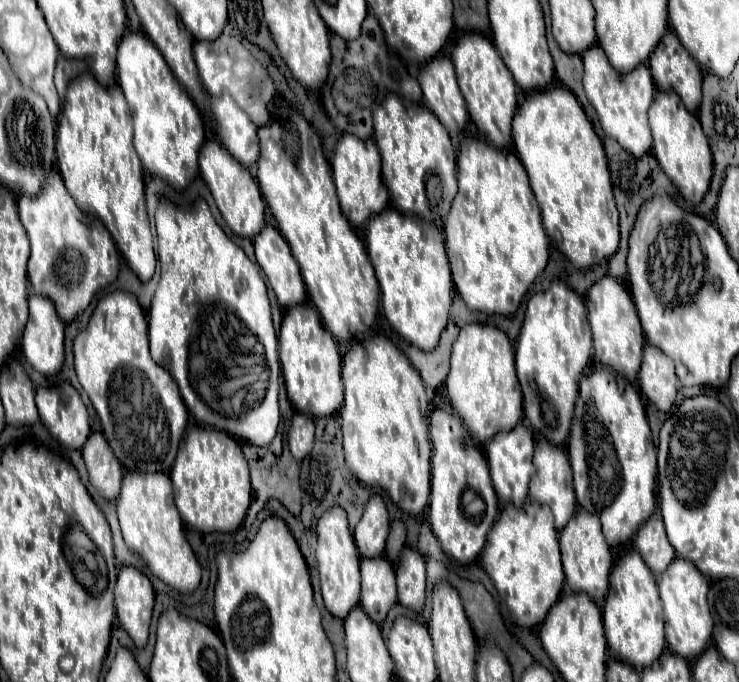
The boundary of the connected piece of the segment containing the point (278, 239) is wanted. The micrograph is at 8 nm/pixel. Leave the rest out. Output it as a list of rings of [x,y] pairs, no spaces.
[[[268,224],[254,238],[254,248],[258,266],[274,288],[280,306],[302,304],[306,300],[306,286],[302,284],[300,268],[282,234]]]

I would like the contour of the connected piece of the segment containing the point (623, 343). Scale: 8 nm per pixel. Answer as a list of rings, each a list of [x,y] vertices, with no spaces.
[[[606,274],[588,290],[586,306],[594,338],[594,362],[600,366],[610,366],[620,376],[634,382],[642,362],[642,348],[646,344],[646,338],[642,326],[638,324],[638,312],[634,308],[634,302],[630,300],[628,288],[622,280]]]

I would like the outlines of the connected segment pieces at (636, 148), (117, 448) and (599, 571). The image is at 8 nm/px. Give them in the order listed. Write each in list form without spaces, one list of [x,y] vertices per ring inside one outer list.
[[[598,44],[590,46],[586,52],[582,52],[582,62],[584,62],[584,90],[588,100],[594,104],[600,124],[604,132],[618,140],[618,144],[632,152],[636,158],[644,156],[652,148],[652,136],[650,136],[650,126],[648,126],[648,108],[654,98],[654,80],[652,76],[648,78],[648,68],[642,64],[634,68],[630,74],[620,74],[614,72],[610,62],[606,60],[606,54]]]
[[[112,292],[98,302],[86,330],[74,338],[74,368],[78,380],[92,400],[94,410],[102,422],[102,432],[110,442],[116,458],[126,470],[142,472],[170,472],[180,440],[188,422],[188,408],[178,392],[178,384],[166,368],[154,364],[150,356],[150,342],[146,336],[146,314],[130,292]]]
[[[578,510],[570,524],[560,532],[560,550],[562,550],[562,564],[564,574],[568,580],[568,586],[574,592],[586,592],[592,596],[592,600],[600,600],[608,592],[608,574],[612,566],[612,552],[606,544],[606,538],[602,536],[602,526],[598,524],[598,518],[586,510]]]

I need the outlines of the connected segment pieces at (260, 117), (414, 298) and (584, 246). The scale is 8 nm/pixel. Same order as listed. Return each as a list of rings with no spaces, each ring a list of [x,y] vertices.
[[[224,32],[214,42],[194,42],[194,62],[202,86],[210,96],[220,96],[224,90],[228,90],[238,108],[242,108],[254,120],[254,124],[264,126],[268,122],[268,102],[276,96],[276,86],[238,38]]]
[[[386,208],[368,220],[366,248],[382,290],[384,316],[404,340],[426,352],[434,350],[440,334],[446,330],[454,296],[454,282],[440,230],[418,216],[406,216],[396,208]]]
[[[550,86],[526,96],[512,122],[514,148],[530,176],[532,192],[540,204],[544,228],[551,244],[564,252],[574,268],[588,268],[612,256],[618,248],[618,210],[612,196],[612,182],[602,140],[592,128],[582,104],[566,86]]]

